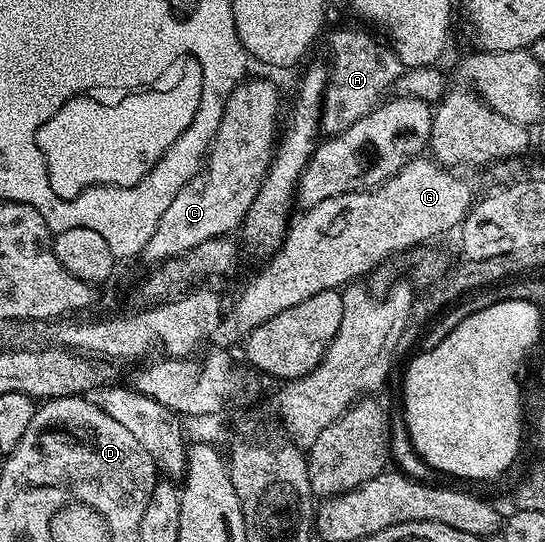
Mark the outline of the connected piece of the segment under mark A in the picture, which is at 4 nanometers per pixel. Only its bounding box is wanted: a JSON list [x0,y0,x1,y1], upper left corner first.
[322,30,404,136]

